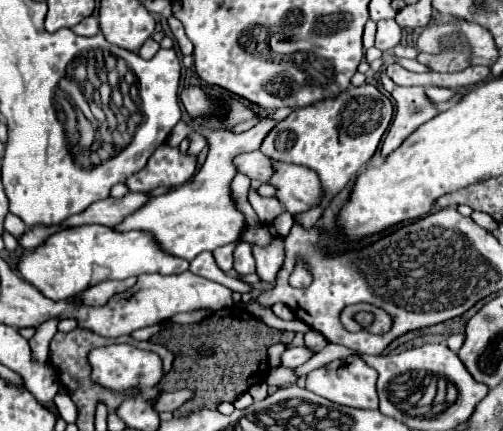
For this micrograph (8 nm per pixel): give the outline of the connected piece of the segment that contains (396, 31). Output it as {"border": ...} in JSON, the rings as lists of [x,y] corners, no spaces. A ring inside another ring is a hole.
{"border":[[[381,20],[377,22],[377,40],[375,48],[379,50],[391,50],[401,40],[401,28],[395,20]]]}

